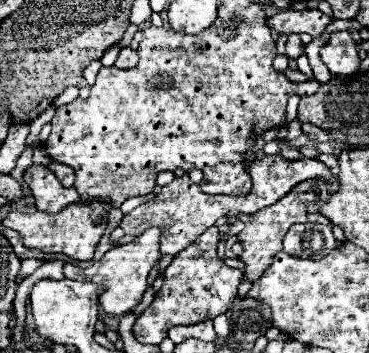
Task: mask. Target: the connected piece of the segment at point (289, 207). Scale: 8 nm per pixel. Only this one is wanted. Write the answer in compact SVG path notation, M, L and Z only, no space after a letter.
M309 180L309 182L301 182L297 184L287 196L283 196L279 202L259 210L257 214L239 214L237 218L245 224L243 232L237 234L237 240L241 242L243 246L243 252L241 256L237 256L245 268L243 268L243 278L249 280L249 282L255 282L259 276L263 276L263 272L267 270L267 266L271 266L273 258L277 252L281 252L281 240L283 236L287 234L287 230L293 226L293 224L299 224L299 222L307 222L307 204L309 204L309 194L325 194L327 196L327 182L323 180Z

